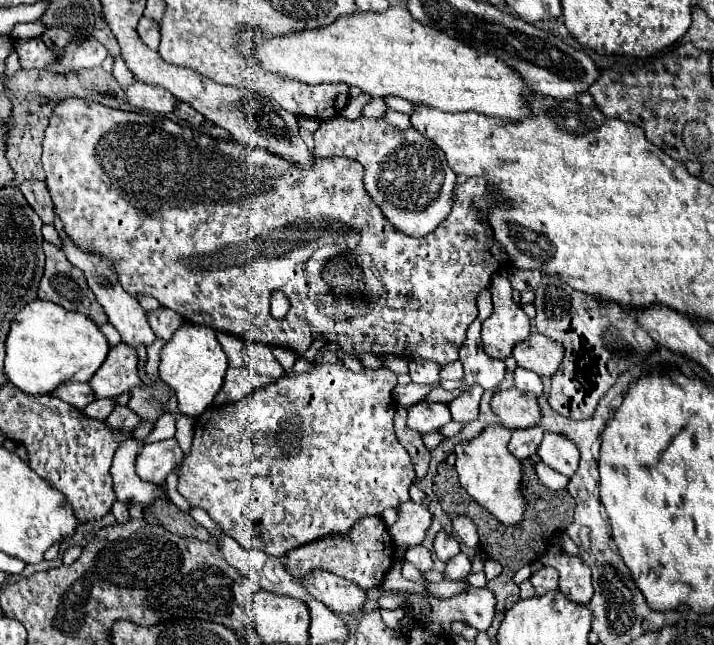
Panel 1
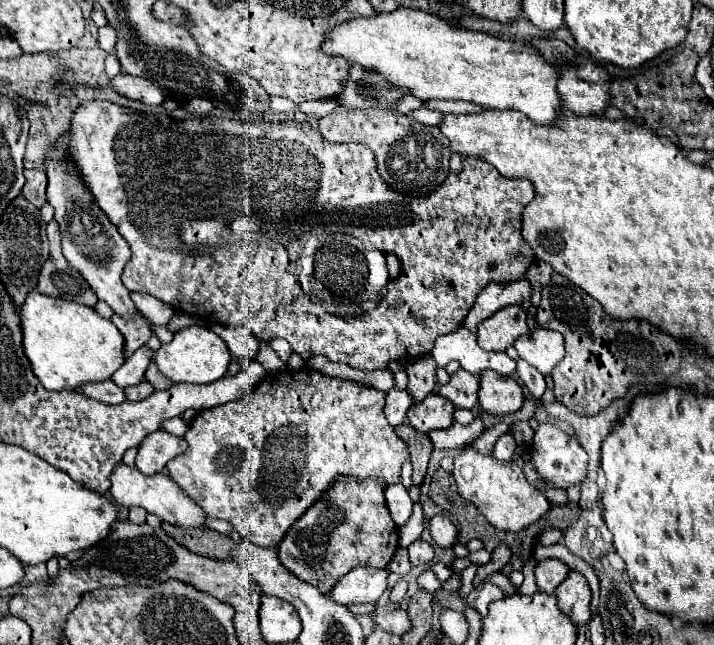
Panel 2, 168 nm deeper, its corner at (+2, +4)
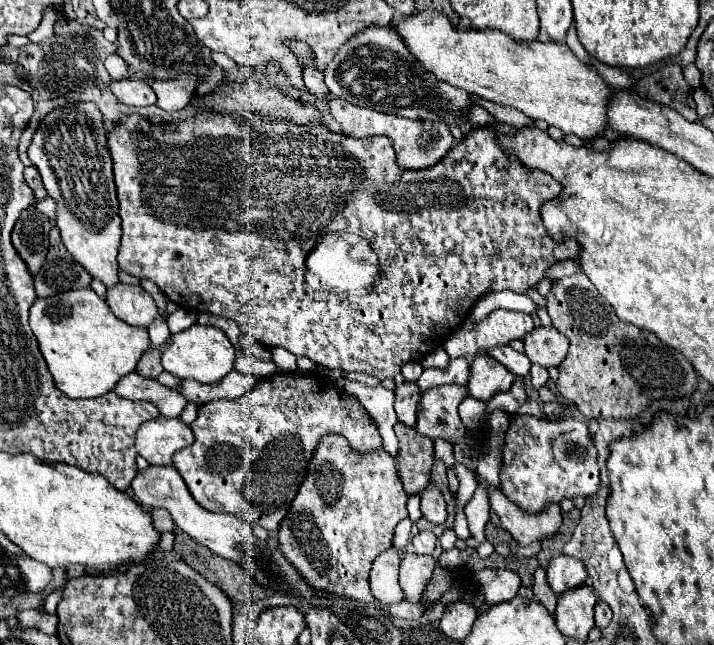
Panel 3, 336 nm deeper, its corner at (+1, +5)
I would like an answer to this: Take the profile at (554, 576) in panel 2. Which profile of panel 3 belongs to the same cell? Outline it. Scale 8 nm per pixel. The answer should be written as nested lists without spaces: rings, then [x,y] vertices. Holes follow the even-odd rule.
[[[559,554],[551,560],[551,564],[547,568],[547,578],[549,578],[553,592],[563,594],[567,590],[585,586],[589,574],[587,574],[585,564],[581,564],[581,560]]]

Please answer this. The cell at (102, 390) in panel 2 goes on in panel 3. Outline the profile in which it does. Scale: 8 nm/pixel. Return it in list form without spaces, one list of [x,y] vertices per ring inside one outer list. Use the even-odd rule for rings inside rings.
[[[131,372],[125,378],[121,378],[121,382],[115,388],[115,394],[129,400],[147,400],[159,408],[161,416],[167,418],[179,418],[181,410],[187,404],[187,400],[177,390],[171,390],[159,380],[145,378],[137,372]]]

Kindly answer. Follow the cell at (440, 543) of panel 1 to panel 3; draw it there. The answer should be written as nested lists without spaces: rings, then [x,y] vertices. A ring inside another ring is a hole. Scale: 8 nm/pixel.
[[[433,482],[421,492],[421,512],[433,524],[443,524],[447,520],[447,508],[445,508],[443,494],[439,488],[433,486]]]

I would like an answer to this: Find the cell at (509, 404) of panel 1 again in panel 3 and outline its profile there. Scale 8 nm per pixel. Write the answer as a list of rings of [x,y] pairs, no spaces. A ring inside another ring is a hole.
[[[477,354],[471,362],[471,376],[469,376],[469,394],[477,400],[489,402],[495,394],[507,392],[515,380],[515,374],[507,372],[503,364],[487,354]]]

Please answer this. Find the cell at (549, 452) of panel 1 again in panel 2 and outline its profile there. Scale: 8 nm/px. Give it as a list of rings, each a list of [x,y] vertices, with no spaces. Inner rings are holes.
[[[540,423],[540,427],[534,433],[530,455],[538,473],[554,487],[566,489],[568,485],[578,485],[586,477],[586,463],[588,463],[586,451],[578,445],[576,439],[572,439],[568,433],[564,433],[552,423]]]

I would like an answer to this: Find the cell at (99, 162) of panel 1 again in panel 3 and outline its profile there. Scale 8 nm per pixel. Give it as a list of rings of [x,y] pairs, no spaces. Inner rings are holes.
[[[199,114],[197,122],[189,122],[193,124],[193,132],[189,134],[189,140],[187,140],[187,134],[179,134],[179,128],[175,124],[169,124],[165,128],[161,124],[151,124],[141,116],[127,116],[121,120],[121,126],[109,132],[107,142],[113,158],[115,184],[117,184],[117,196],[119,196],[119,214],[123,218],[123,236],[121,236],[121,246],[117,256],[119,266],[137,278],[153,280],[171,302],[179,304],[179,308],[187,308],[193,312],[211,312],[217,316],[233,318],[239,324],[243,334],[251,334],[263,346],[269,346],[269,348],[283,346],[295,356],[307,356],[309,360],[325,368],[339,368],[343,372],[365,372],[365,374],[377,376],[379,380],[395,378],[401,372],[403,362],[409,362],[409,360],[419,362],[427,354],[441,348],[441,344],[449,338],[455,326],[459,326],[467,318],[467,314],[483,294],[501,292],[501,290],[527,294],[527,290],[535,290],[537,284],[547,278],[545,272],[547,268],[551,268],[551,264],[563,262],[567,258],[575,258],[581,252],[577,240],[563,240],[561,244],[551,240],[539,216],[539,208],[547,200],[553,200],[555,196],[559,196],[563,186],[549,174],[541,170],[531,170],[519,164],[515,156],[507,156],[507,152],[499,148],[497,132],[489,126],[473,128],[457,146],[453,146],[447,152],[447,156],[443,156],[443,160],[439,160],[439,164],[425,170],[405,170],[397,166],[395,150],[391,140],[387,140],[387,136],[371,136],[371,138],[359,140],[359,138],[349,138],[343,134],[329,132],[327,128],[309,130],[309,128],[299,128],[293,124],[277,124],[277,122],[257,124],[259,119],[259,114],[251,115],[249,120],[223,116],[223,114],[221,116]],[[254,123],[255,128],[249,130],[249,126],[254,126]],[[181,136],[185,136],[185,142]],[[343,232],[349,232],[349,234],[343,234]],[[351,234],[357,234],[357,236],[351,236]],[[363,238],[369,242],[369,246]],[[375,254],[379,264],[375,260]],[[305,260],[309,266],[309,274],[315,274],[319,278],[307,276]],[[467,294],[469,294],[469,300],[467,300]]]

